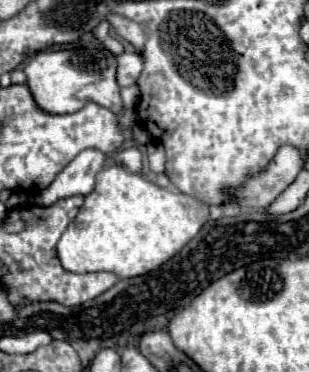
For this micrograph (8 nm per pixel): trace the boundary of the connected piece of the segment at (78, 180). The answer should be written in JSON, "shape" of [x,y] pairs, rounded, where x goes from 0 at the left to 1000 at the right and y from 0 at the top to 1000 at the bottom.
{"shape":[[[307,401],[262,406],[178,476],[178,487],[113,530],[113,546],[126,556],[152,556],[152,551],[178,551],[178,540],[191,540],[191,535],[217,535],[236,524],[282,530],[301,513],[307,470],[333,449],[340,427],[346,422],[327,406],[307,406]]]}

